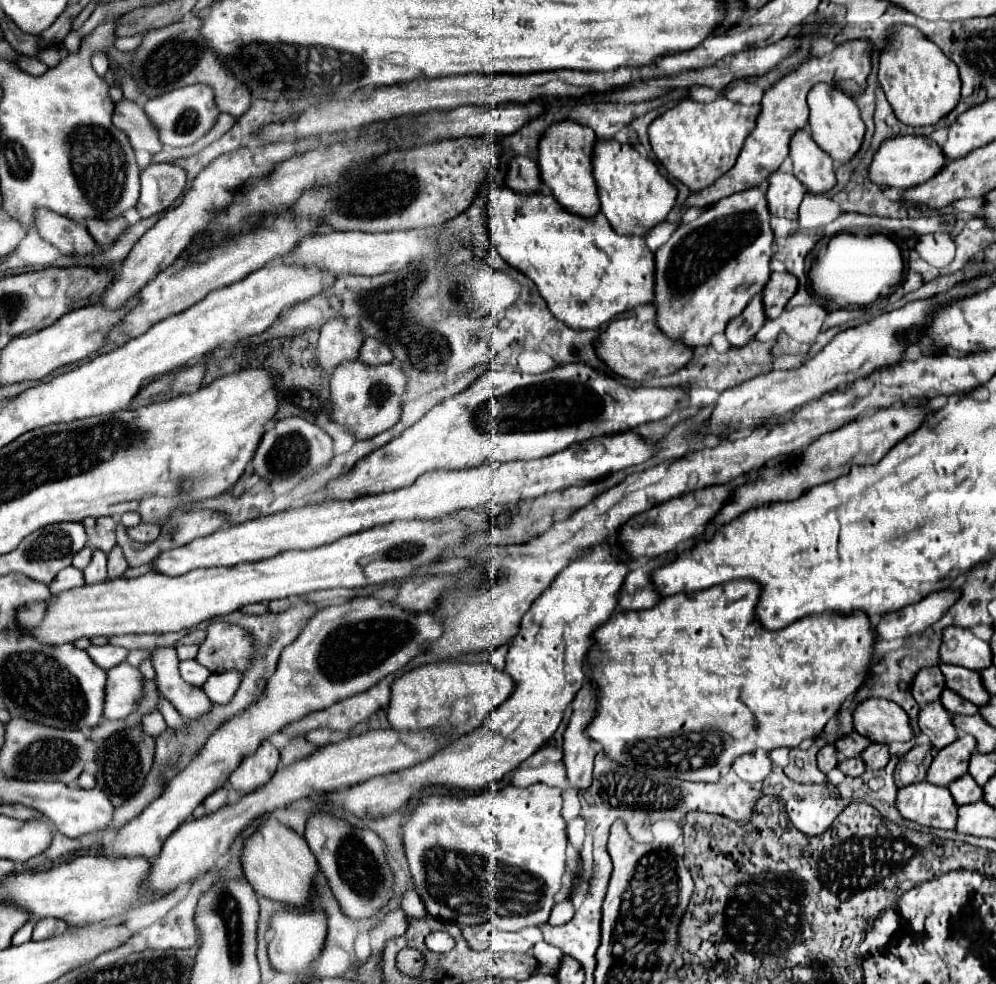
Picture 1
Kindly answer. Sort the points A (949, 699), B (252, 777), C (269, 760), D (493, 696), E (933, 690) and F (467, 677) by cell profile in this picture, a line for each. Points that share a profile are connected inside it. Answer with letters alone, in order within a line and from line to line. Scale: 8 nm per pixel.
A
B C
D F
E

